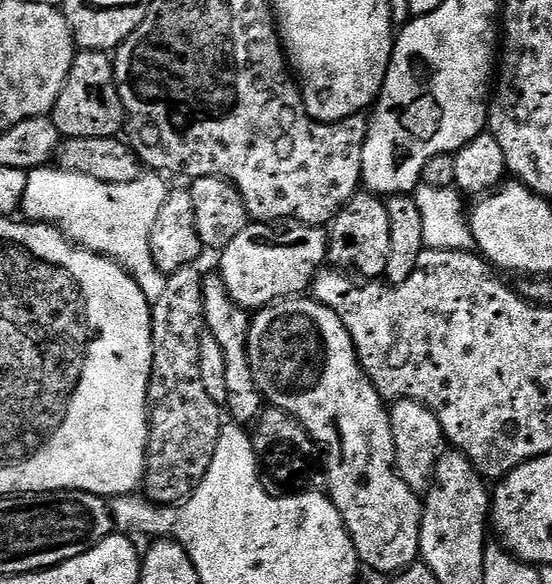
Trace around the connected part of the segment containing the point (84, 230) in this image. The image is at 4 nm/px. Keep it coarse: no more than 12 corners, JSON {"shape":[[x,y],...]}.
{"shape":[[34,168],[19,211],[125,268],[154,305],[170,184]]}

